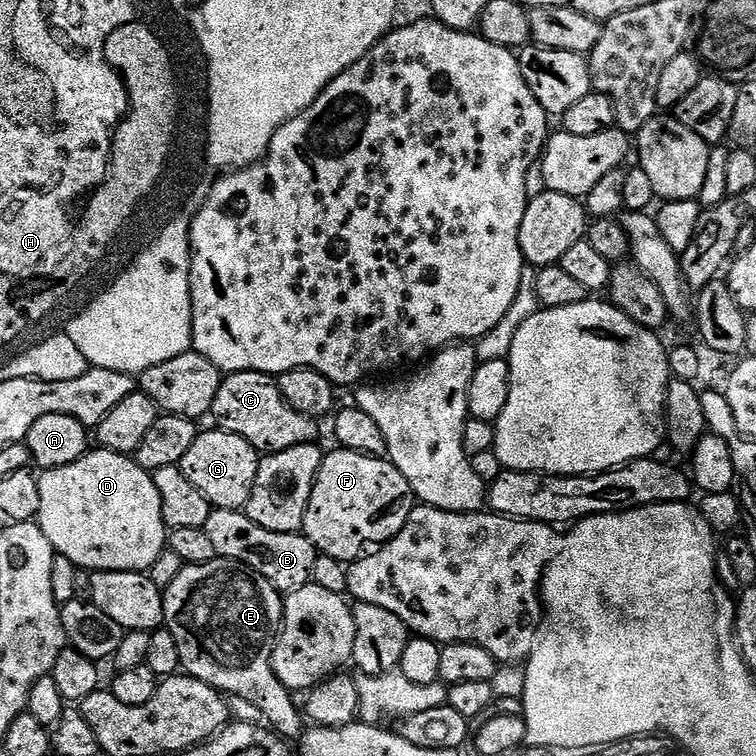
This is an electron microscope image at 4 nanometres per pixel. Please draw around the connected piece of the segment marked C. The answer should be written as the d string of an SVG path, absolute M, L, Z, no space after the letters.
M234 372L225 375L221 379L218 394L214 398L210 416L211 419L216 419L217 429L238 434L238 438L246 438L246 442L250 442L250 446L254 446L261 454L281 452L290 450L290 446L313 443L320 432L319 426L316 425L319 423L313 417L302 414L288 405L286 398L282 398L279 383L266 372Z

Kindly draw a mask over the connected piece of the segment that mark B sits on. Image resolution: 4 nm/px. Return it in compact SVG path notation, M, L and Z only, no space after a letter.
M218 508L212 511L204 524L206 534L214 546L217 557L237 560L253 572L266 578L281 594L296 592L312 579L314 562L318 555L316 547L300 532L275 532L258 526L244 510Z

